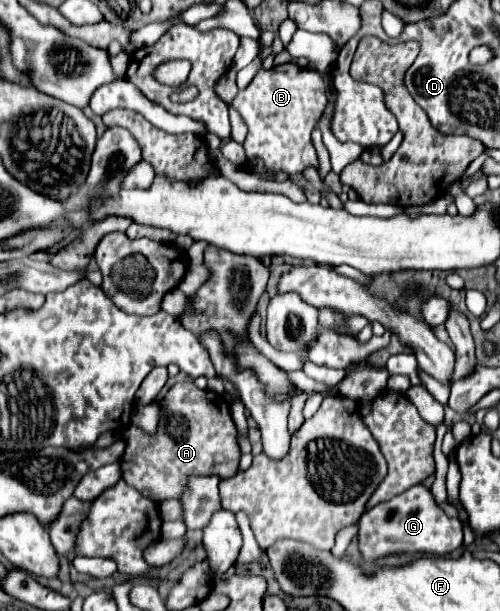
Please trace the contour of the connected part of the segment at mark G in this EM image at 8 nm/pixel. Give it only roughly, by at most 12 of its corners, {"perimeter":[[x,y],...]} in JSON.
{"perimeter":[[427,487],[359,519],[359,549],[445,555],[463,545]]}

